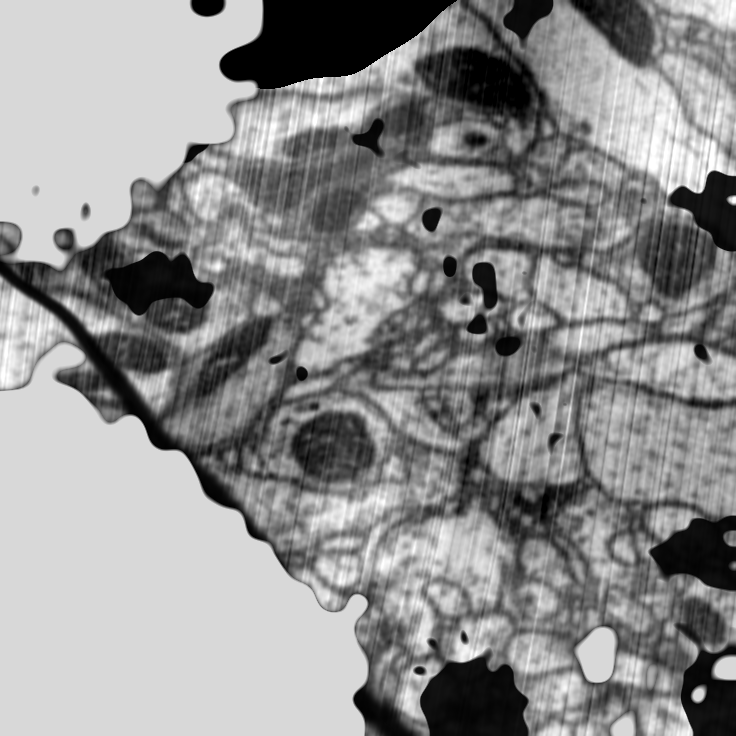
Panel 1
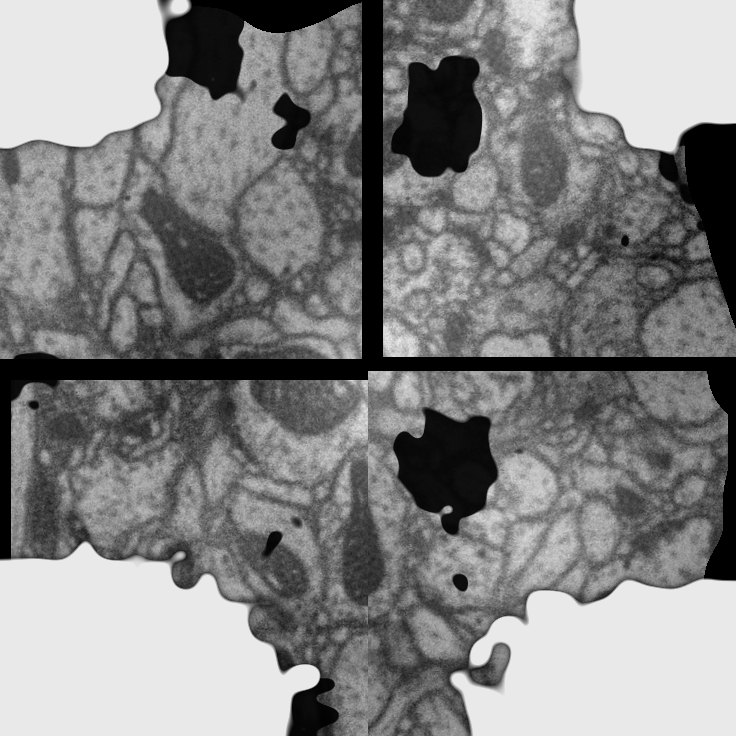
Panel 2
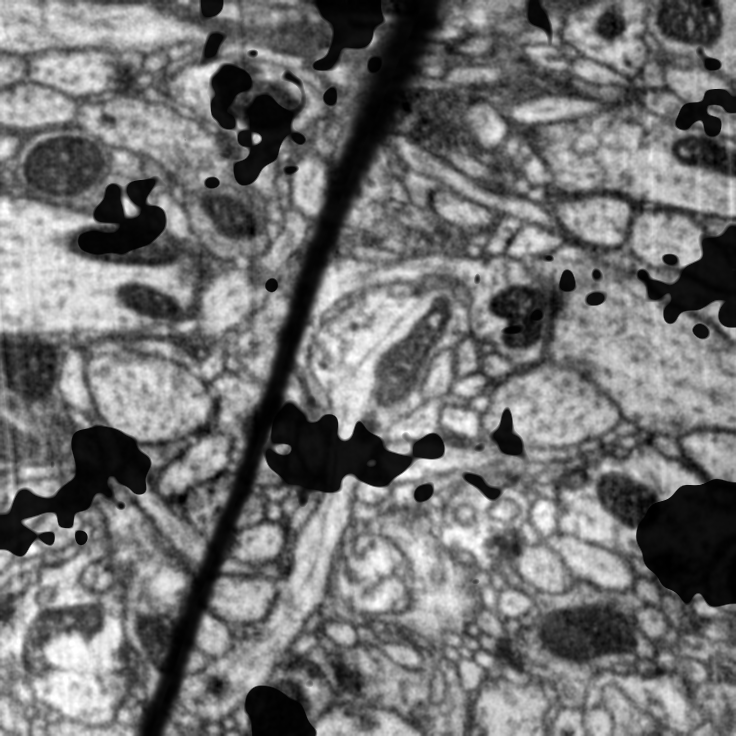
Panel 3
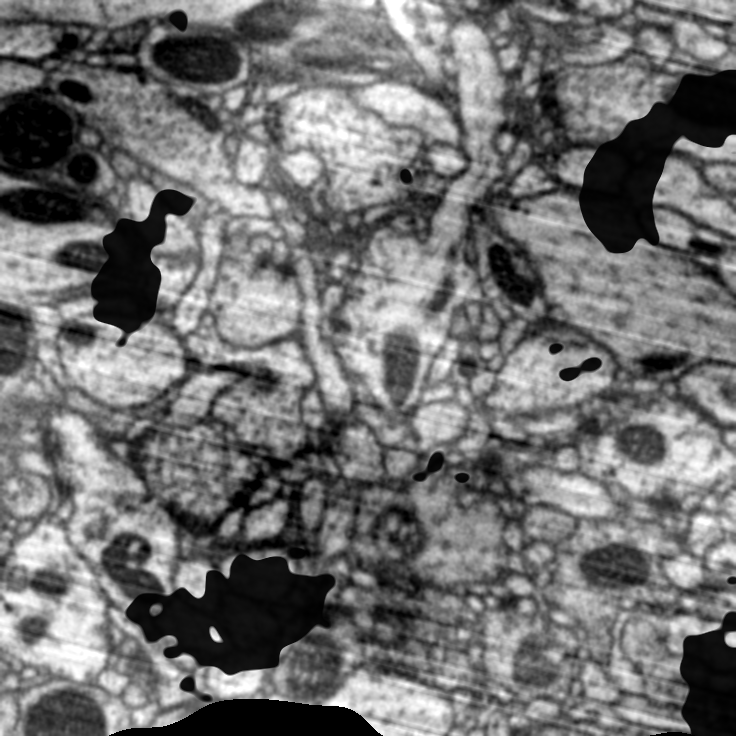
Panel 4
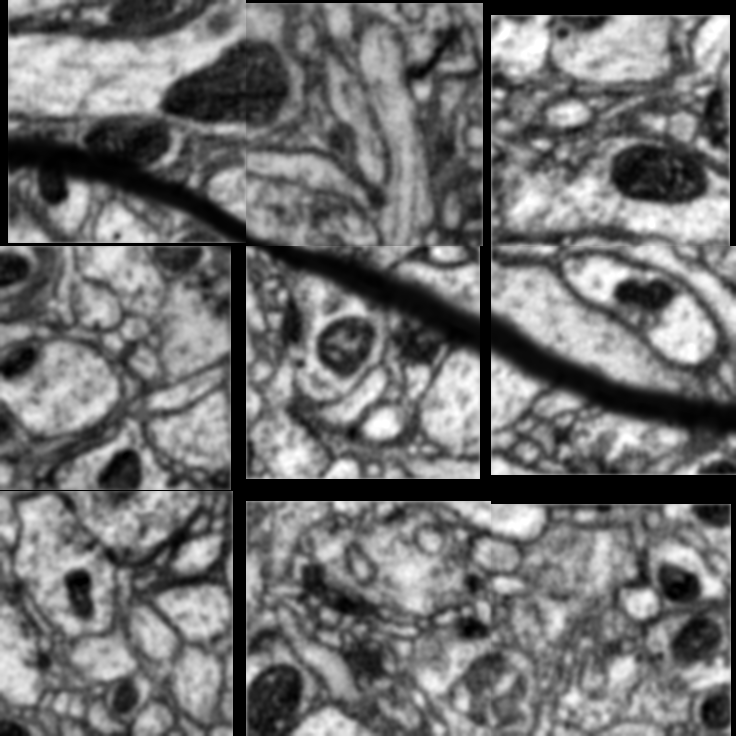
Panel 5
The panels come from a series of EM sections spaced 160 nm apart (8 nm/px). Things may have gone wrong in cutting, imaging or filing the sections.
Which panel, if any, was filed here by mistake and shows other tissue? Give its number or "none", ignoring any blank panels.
none

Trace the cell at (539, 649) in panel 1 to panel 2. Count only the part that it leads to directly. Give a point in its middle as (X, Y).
(475, 186)

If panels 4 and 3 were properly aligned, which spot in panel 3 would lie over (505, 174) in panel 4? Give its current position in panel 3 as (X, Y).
(506, 221)

